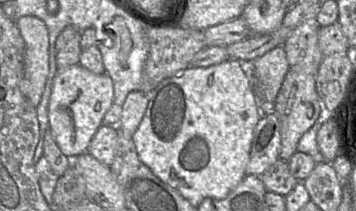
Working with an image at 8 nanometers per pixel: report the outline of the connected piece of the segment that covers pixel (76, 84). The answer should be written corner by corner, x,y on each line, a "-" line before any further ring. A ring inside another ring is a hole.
79,63
57,70
48,103
48,118
54,139
64,155
75,158
88,152
90,142
103,125
104,115
113,101
113,81
107,73
95,74

